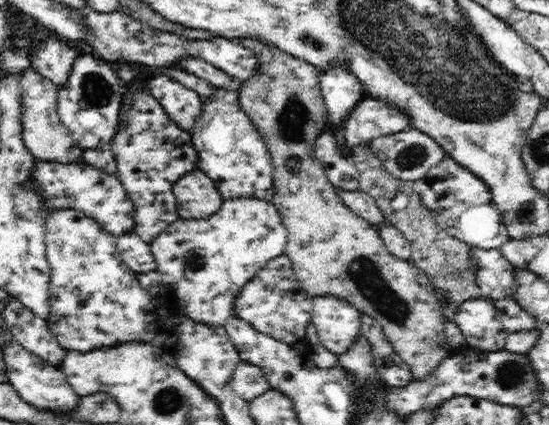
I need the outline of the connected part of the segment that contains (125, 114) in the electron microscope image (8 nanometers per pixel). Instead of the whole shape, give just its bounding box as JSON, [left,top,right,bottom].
[108,87,199,244]

